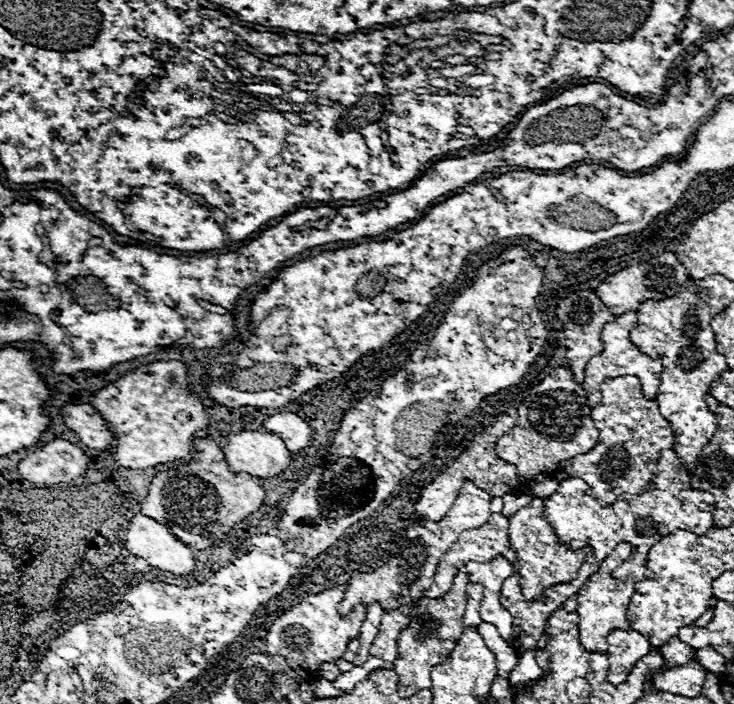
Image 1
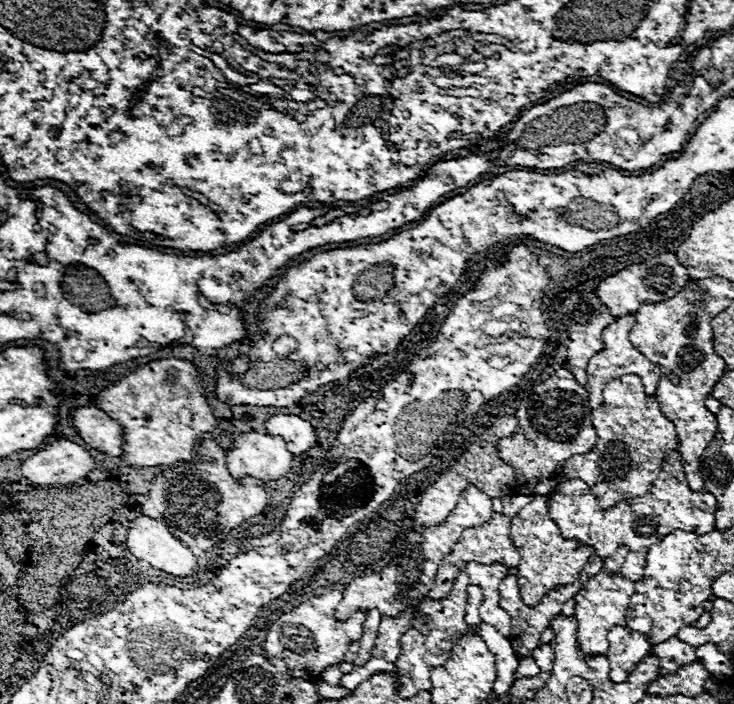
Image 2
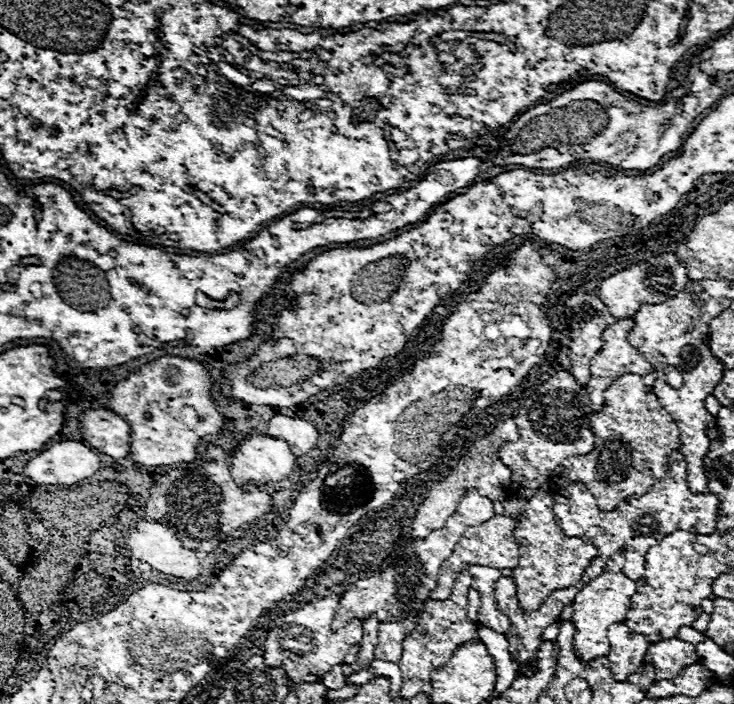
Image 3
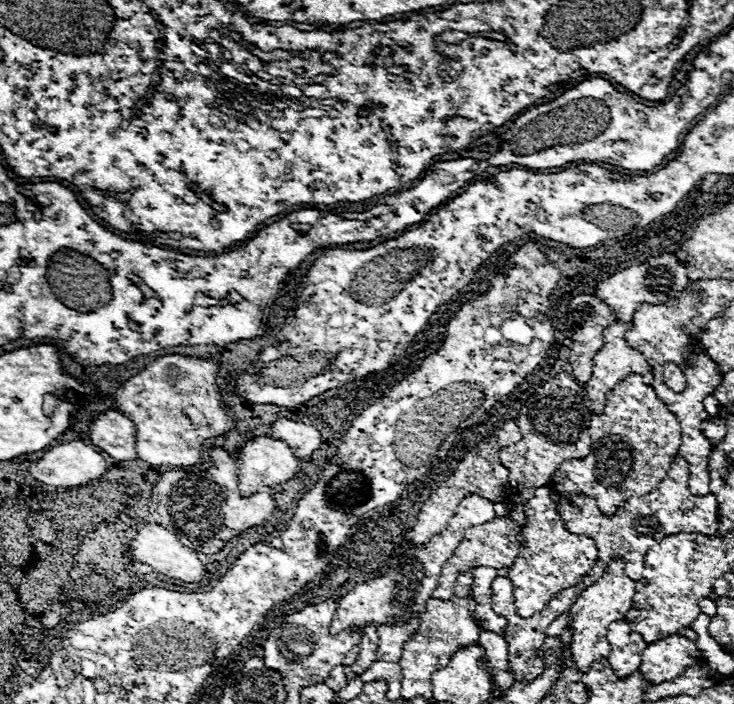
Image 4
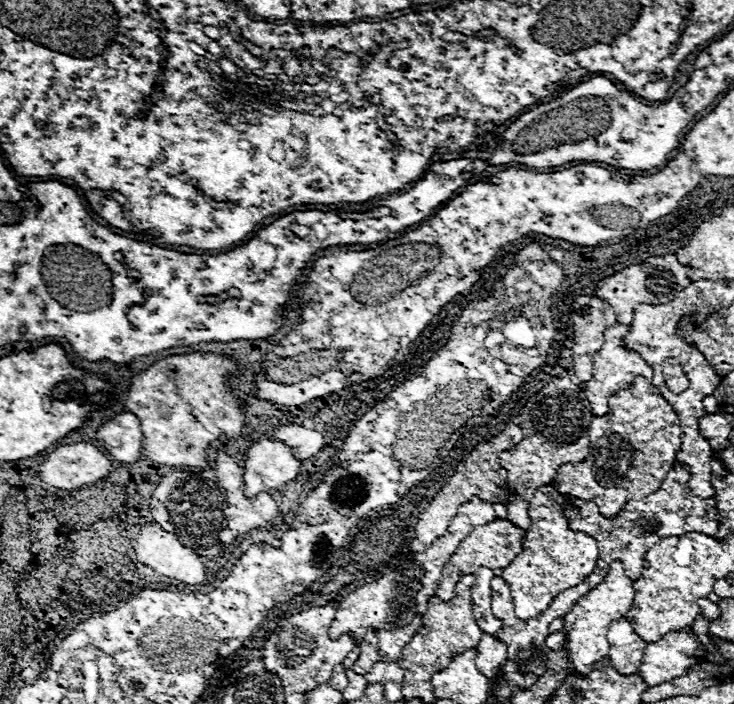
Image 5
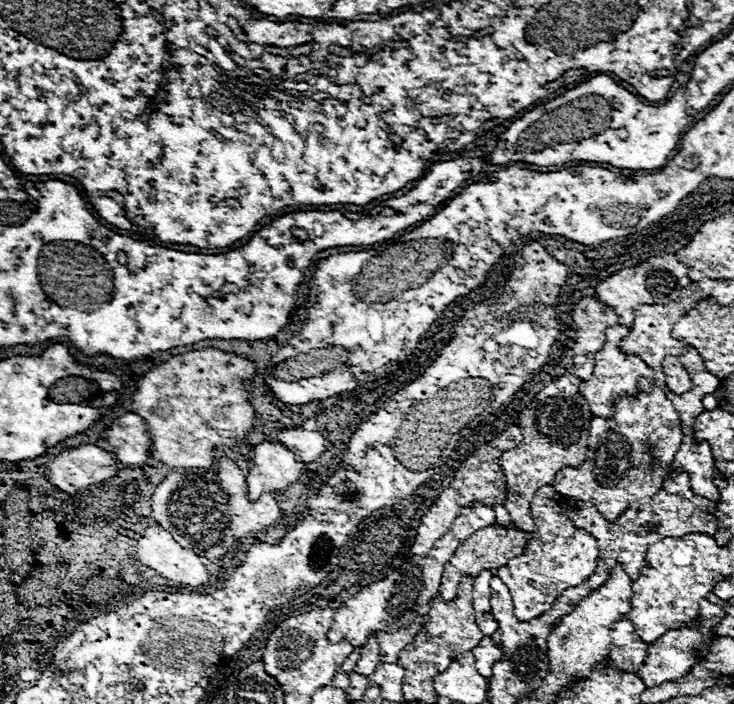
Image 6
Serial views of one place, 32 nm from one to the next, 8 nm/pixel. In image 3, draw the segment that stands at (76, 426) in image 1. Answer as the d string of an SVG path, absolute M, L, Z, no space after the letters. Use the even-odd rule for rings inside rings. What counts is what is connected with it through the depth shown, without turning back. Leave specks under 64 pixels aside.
M102 408L84 410L78 416L78 424L84 440L98 452L104 452L116 460L128 456L130 426L112 412Z

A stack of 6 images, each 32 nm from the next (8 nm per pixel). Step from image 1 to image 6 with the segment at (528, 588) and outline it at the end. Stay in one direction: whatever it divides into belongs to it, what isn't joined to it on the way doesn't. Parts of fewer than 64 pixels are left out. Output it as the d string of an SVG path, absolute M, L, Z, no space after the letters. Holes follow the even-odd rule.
M550 484L542 486L536 492L530 504L530 514L534 518L534 532L530 532L530 542L520 558L512 558L508 566L498 568L498 576L502 578L502 582L506 582L512 594L516 618L524 622L544 614L566 588L578 586L588 580L598 564L596 538L592 538L584 530L574 528L566 516L566 504L551 497L563 496Z

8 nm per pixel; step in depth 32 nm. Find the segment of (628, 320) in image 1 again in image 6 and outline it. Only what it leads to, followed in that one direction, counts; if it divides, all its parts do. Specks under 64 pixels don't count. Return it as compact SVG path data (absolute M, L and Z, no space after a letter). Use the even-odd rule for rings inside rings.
M612 326L606 330L606 342L604 346L596 352L596 358L594 358L594 378L588 381L582 381L580 384L580 392L584 394L584 398L590 402L590 410L594 416L612 416L612 406L610 406L610 400L620 396L622 392L630 392L630 386L636 384L638 378L648 378L653 380L654 370L650 366L644 364L644 360L636 354L624 354L618 346L618 342L628 334L630 328L626 326Z

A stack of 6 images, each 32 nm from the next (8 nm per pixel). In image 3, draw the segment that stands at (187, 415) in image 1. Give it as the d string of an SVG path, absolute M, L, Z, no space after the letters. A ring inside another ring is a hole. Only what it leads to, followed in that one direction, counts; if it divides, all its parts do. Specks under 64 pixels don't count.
M166 356L158 358L146 366L142 366L138 372L130 374L122 382L118 382L114 388L106 392L106 410L112 410L120 418L124 418L132 432L130 432L130 460L134 464L142 466L162 466L162 464L190 464L196 460L196 446L202 442L206 434L216 434L224 426L224 416L218 414L216 404L212 400L212 380L208 376L208 368L200 362L178 358L178 356Z

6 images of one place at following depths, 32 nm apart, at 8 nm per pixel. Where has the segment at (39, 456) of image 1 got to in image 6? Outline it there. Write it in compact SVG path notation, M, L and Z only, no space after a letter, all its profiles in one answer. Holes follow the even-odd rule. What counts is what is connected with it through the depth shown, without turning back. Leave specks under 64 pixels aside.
M92 444L64 448L44 466L48 482L68 494L76 494L82 488L90 488L106 482L118 470L118 462L112 452L106 452Z

